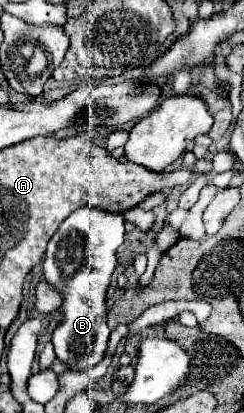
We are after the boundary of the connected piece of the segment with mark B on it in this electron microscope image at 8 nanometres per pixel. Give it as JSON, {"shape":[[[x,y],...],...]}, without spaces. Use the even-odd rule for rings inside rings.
{"shape":[[[80,206],[74,214],[70,214],[60,224],[56,234],[48,242],[46,258],[54,258],[54,260],[44,260],[44,276],[50,284],[56,284],[56,288],[64,294],[64,304],[60,308],[62,310],[62,322],[56,326],[54,334],[52,334],[52,344],[54,344],[56,358],[60,362],[64,362],[70,370],[86,372],[104,358],[104,352],[106,352],[106,346],[108,346],[108,336],[110,336],[110,328],[106,324],[106,290],[108,290],[108,284],[112,280],[112,272],[118,264],[116,262],[116,248],[122,242],[124,242],[124,218],[120,214],[114,214],[114,212],[104,212],[96,206]],[[64,260],[76,262],[78,270],[74,274],[64,274],[62,272]]]}

